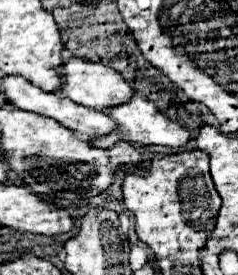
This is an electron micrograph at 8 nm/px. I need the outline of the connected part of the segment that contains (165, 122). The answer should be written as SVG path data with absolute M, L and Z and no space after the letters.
M135 96L135 98L131 98L131 102L115 106L115 108L105 110L105 112L117 122L117 130L109 136L91 140L91 144L99 146L99 148L111 148L117 142L131 142L131 144L141 144L141 146L159 144L159 146L169 146L169 148L181 148L191 138L191 132L183 124L169 120L151 100L147 100L143 96Z

